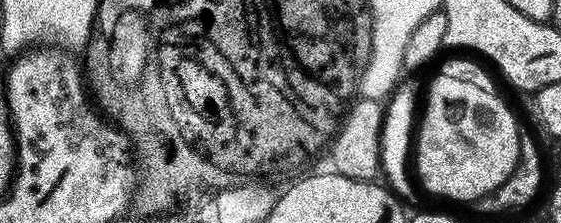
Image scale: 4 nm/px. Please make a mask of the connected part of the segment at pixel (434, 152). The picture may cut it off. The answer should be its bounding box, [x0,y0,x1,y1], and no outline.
[413,76,521,202]

